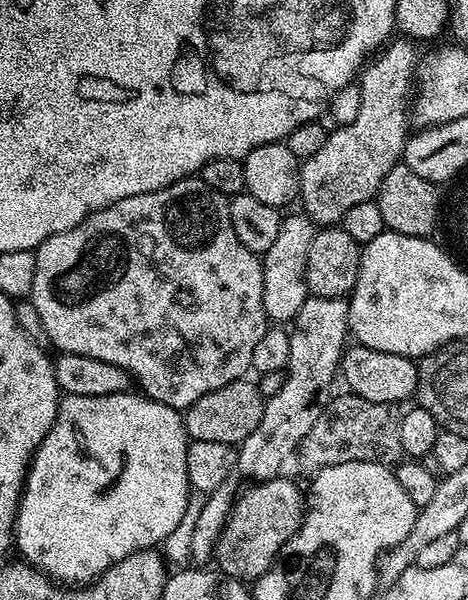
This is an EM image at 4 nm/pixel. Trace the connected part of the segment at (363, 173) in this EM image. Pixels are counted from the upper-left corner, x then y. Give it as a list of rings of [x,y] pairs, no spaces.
[[[394,38],[392,41],[386,42],[366,62],[359,75],[363,93],[359,117],[355,117],[355,121],[351,121],[351,125],[337,126],[335,130],[329,132],[327,141],[323,141],[323,149],[319,149],[319,153],[315,153],[315,157],[302,162],[299,203],[300,206],[305,206],[306,213],[310,215],[306,216],[314,224],[321,227],[340,224],[343,213],[347,213],[347,209],[352,209],[354,205],[370,202],[381,187],[383,177],[387,177],[387,173],[391,173],[395,164],[402,162],[405,154],[405,141],[411,134],[411,107],[407,102],[407,96],[414,86],[415,72],[419,62],[419,51],[412,46],[416,47],[408,38]]]

